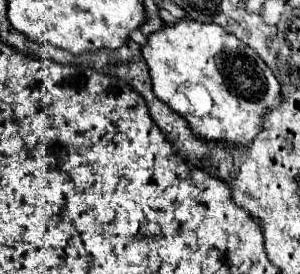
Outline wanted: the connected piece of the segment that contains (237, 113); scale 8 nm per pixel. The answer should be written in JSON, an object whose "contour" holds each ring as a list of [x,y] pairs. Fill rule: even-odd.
{"contour":[[[181,18],[177,24],[167,24],[161,30],[147,36],[143,46],[143,58],[149,66],[153,92],[169,108],[179,112],[191,126],[193,134],[207,140],[227,140],[233,144],[247,144],[261,130],[261,118],[267,110],[279,104],[279,82],[263,60],[239,38],[227,34],[217,24],[201,24],[195,20]]]}

